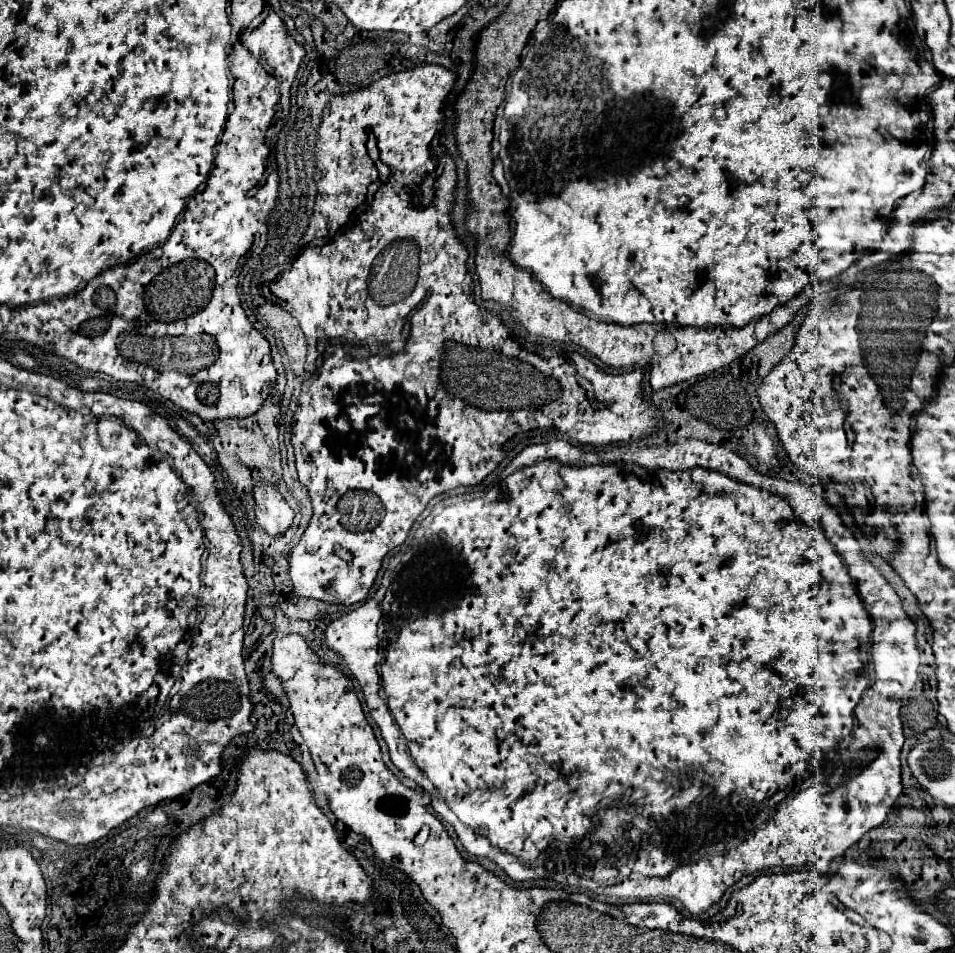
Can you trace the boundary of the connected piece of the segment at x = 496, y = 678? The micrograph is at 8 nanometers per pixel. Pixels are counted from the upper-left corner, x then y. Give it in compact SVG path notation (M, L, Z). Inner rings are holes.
M557 439L557 441L549 441L549 443L541 443L541 445L529 445L529 447L525 447L525 449L523 449L523 451L521 451L521 453L519 453L519 455L517 455L517 457L515 457L515 459L513 459L513 461L511 461L511 463L509 463L509 465L507 465L507 467L505 467L505 469L503 469L503 473L501 473L501 475L503 475L503 477L507 477L507 475L509 475L509 477L507 477L507 479L505 479L505 481L503 481L503 483L501 483L501 485L497 485L497 487L495 487L495 489L493 489L493 491L491 491L491 493L487 493L487 495L485 495L485 497L481 497L481 499L473 499L473 501L461 501L461 503L457 503L457 505L449 505L449 507L445 507L445 509L443 509L443 513L441 513L441 515L437 515L437 517L435 517L435 519L433 519L433 523L431 523L431 527L429 527L429 529L427 529L427 531L425 531L425 535L423 535L423 537L425 537L425 539L423 539L423 541L421 541L421 543L419 543L419 545L415 545L415 549L411 549L411 551L409 551L409 553L407 553L407 555L405 555L405 559L403 559L403 561L401 561L401 565L399 565L399 567L397 567L397 571L395 571L395 573L393 573L393 579L391 579L391 585L389 585L389 589L387 589L387 595L385 595L385 596L384 596L384 597L385 597L385 599L383 599L383 603L381 603L381 591L377 591L377 595L375 595L375 597L373 597L373 599L367 599L367 601L365 601L365 603L363 603L363 605L361 605L361 607L357 607L357 609L355 609L355 611L351 611L351 613L347 613L347 615L343 615L343 617L339 617L339 619L335 619L335 621L331 621L331 623L329 623L329 625L327 625L327 629L325 629L325 645L327 645L327 647L329 647L329 649L331 649L331 651L333 651L333 653L337 653L337 655L339 655L339 657L341 657L341 661L343 661L343 665L345 665L345 669L347 669L347 671L349 671L349 673L351 673L351 677L355 677L355 679L357 679L357 681L359 681L359 685L361 685L361 689L363 689L363 695L365 695L365 703L367 703L367 709L369 709L369 715L371 715L371 717L373 717L373 721L375 721L375 723L377 723L377 727L379 727L379 729L381 729L381 735L383 735L383 739L385 739L385 743L387 743L387 747L389 747L389 755L391 755L391 761L393 761L393 763L395 763L395 767L397 767L397 769L399 769L399 771L403 771L403 773L405 773L405 775L407 775L407 777L409 777L409 779L413 779L413 781L415 781L415 783L417 783L417 785L419 785L419 787L423 787L423 789L425 789L425 791L429 791L429 793L431 793L431 791L433 791L433 789L435 789L435 787L437 787L437 789L439 789L439 793L441 793L441 797L443 797L443 799L445 799L445 803L447 803L447 805L445 805L445 803L443 803L443 801L441 801L441 799L437 799L437 797L439 797L439 793L431 793L431 795L433 795L433 801L431 801L431 805L433 805L433 809L435 809L435 811L437 811L437 813L439 813L439 815L441 815L441 817L443 817L443 819L445 819L445 821L447 821L447 823L451 823L451 825L453 825L453 829L455 829L455 833L457 833L457 837L459 837L459 841L461 841L461 843L463 843L463 847L465 847L465 849L467 849L467 853L471 853L471 855L473 855L473 857L487 857L487 859L491 859L491 861L495 861L495 863L497 863L497 865L499 865L499 867L501 867L501 869L503 869L503 871L505 871L505 873L507 873L507 877L511 877L511 879L513 879L513 881L517 881L517 883L525 883L525 881L537 881L537 879L551 879L551 881L555 881L555 883L559 883L559 885L569 885L569 886L572 886L572 887L575 887L575 888L578 888L578 889L580 889L580 890L581 890L581 891L584 891L584 892L585 892L585 893L587 893L587 894L589 894L589 895L592 895L592 898L593 898L593 899L594 899L594 900L595 900L595 899L597 899L597 898L599 898L599 897L601 897L601 895L613 895L613 900L610 900L610 901L606 901L606 902L604 902L604 903L607 903L607 904L610 904L610 905L617 905L617 906L622 906L622 905L624 905L624 904L628 904L628 903L634 903L634 902L645 902L645 901L656 901L656 902L658 902L658 901L673 901L673 903L677 903L677 905L679 905L679 907L681 907L681 909L683 909L683 911L685 911L685 913L689 913L689 915L699 915L699 913L703 913L703 911L705 911L705 909L709 909L709 907L711 907L711 905L713 905L713 903L715 903L715 901L719 901L719 899L721 899L721 895L723 895L723 891L725 891L725 889L727 889L727 887L731 887L731 885L733 885L733 883L735 883L735 881L739 881L739 879L741 879L741 877L745 877L745 875L751 875L751 873L759 873L759 871L765 871L765 869L771 869L771 867L783 867L783 869L789 869L789 867L807 867L807 865L815 865L815 863L817 863L817 861L823 861L823 863L829 863L829 861L831 861L831 859L835 859L835 857L839 857L839 855L843 855L843 853L845 853L845 849L849 849L849 847L851 847L851 845L853 845L853 843L857 843L857 841L859 841L859 839L861 839L861 837L863 837L863 835L865 835L865 833L867 833L867 831L871 831L871 829L875 829L875 827L879 827L879 825L881 825L881 823L883 823L883 821L885 821L885 819L887 819L887 815L889 815L889 811L891 811L891 809L893 809L893 805L895 805L895 801L897 801L897 797L899 797L899 795L901 795L901 763L899 763L899 751L901 751L901 747L903 747L903 741L905 741L905 739L903 739L903 727L901 727L901 719L899 719L899 707L901 707L901 701L903 701L903 697L905 697L905 695L907 695L907 693L909 693L909 691L911 691L911 689L913 689L913 685L915 685L915 681L917 681L917 669L919 669L919 651L917 651L917 641L915 641L915 625L913 625L913 621L911 621L911 619L909 619L909 617L907 617L907 613L905 613L905 611L903 611L903 603L901 603L901 599L899 599L899 595L897 595L897 593L895 593L895 591L893 591L893 589L891 589L891 585L889 585L889 583L887 583L887 581L885 581L885 579L883 579L883 577L881 577L881 573L879 573L879 571L873 571L873 573L871 573L871 577L869 577L869 579L859 579L859 581L857 581L857 591L859 591L859 595L861 595L861 597L859 597L859 595L857 595L857 591L855 591L855 587L853 587L853 581L851 581L851 577L849 577L849 575L847 575L847 567L845 567L845 565L843 565L843 561L841 561L841 557L839 557L839 555L837 555L837 553L835 553L835 549L833 549L833 547L831 547L831 543L829 543L829 541L827 541L827 539L831 539L831 541L849 541L849 537L851 537L851 535L849 535L849 531L847 531L847 529L845 529L845 527L843 527L843 525L841 525L841 519L839 519L839 517L837 517L837 515L835 515L835 513L833 513L833 509L831 509L831 507L829 507L829 505L827 505L827 501L825 501L825 497L823 497L823 495L821 495L821 493L817 493L817 491L815 491L815 489L811 489L811 487L807 487L807 485L797 485L797 483L789 483L789 481L785 481L785 479L779 479L779 477L767 477L767 475L761 475L761 473L757 473L757 471L753 471L753 469L751 469L751 467L749 467L749 463L747 463L747 461L745 461L745 459L741 459L741 457L739 457L739 455L737 455L737 453L733 453L733 451L729 451L729 449L725 449L725 447L719 447L719 445L711 445L711 443L705 443L705 441L699 441L699 439L681 439L681 441L679 441L679 443L673 443L673 445L665 445L665 447L659 447L659 445L653 445L653 447L637 447L637 445L621 445L621 447L615 447L615 449L613 449L613 448L610 448L610 449L608 449L608 450L604 450L604 451L602 451L602 452L601 452L601 451L592 451L592 452L591 452L591 451L581 451L581 449L579 449L579 447L573 447L573 445L569 445L569 443L567 443L567 441L563 441L563 439ZM381 611L383 611L383 623L385 623L385 627L380 627L380 626L379 626L379 624L378 624L378 623L379 623L379 621L380 621L380 620L381 620ZM871 629L873 629L873 651L871 651L871 659L873 659L873 669L875 669L875 683L873 683L873 687L871 687L871 689L867 689L867 687L869 687L869 673L867 673L867 663L869 663L869 633L871 633ZM383 689L385 689L385 695L387 695L387 705L385 705L385 699L383 699L383 697L381 697L381 695L379 695L379 691L383 691ZM853 717L857 717L857 721L859 721L859 725L857 725L857 727L855 727L855 731L853 731L853 743L851 743L851 729L853 729ZM845 749L847 749L847 757L845 757L845 761L843 761L843 763L841 763L841 765L839 765L839 767L837 767L837 769L835 769L835 771L833 771L833 775L831 775L831 779L829 779L829 789L827 789L827 793L825 793L825 797L827 797L827 801L825 801L825 805L819 805L819 807L821 807L821 809L815 809L815 811L809 811L809 801L805 801L805 799L807 799L807 797L803 797L803 795L805 795L805 793L797 793L797 791L801 791L801 789L805 789L805 787L807 787L807 781L805 781L805 771L813 771L813 767L817 767L817 763L825 763L825 755L841 755L841 753L843 753L843 751L845 751ZM683 791L687 791L687 793L689 793L689 791L697 791L697 793L695 793L695 795L693 795L693 797L687 797L687 801L683 801L683 799L679 799L679 801L677 801L677 805L679 805L679 807L675 807L675 797L677 797L677 795L681 795L681 793L683 793ZM735 837L737 837L737 839L745 839L745 837L747 837L747 839L745 839L745 841L743 841L743 843L741 843L741 845L737 845L737 847L733 847L733 849L729 849L729 851L725 851L725 847L727 847L727 843L729 843L729 841L733 841L733 839L735 839ZM541 865L543 865L543 867L551 867L551 869L555 869L555 872L557 872L557 873L545 873L545 871L543 871L543 867L541 867Z

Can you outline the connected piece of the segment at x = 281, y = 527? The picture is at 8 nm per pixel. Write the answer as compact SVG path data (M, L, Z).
M255 481L255 515L257 523L267 531L267 535L277 537L285 533L293 523L293 509L285 503L281 493L263 481Z

